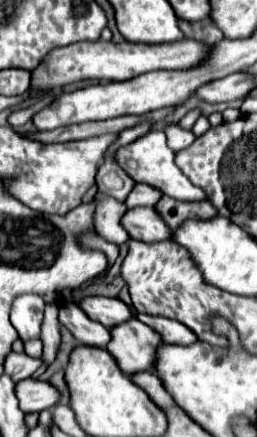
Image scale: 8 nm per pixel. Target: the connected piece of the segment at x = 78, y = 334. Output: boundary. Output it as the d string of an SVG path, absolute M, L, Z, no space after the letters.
M65 302L59 308L59 322L61 326L65 326L77 342L87 344L87 346L97 346L97 348L105 348L107 342L111 340L109 330L105 326L101 326L99 322L91 320L75 302Z

